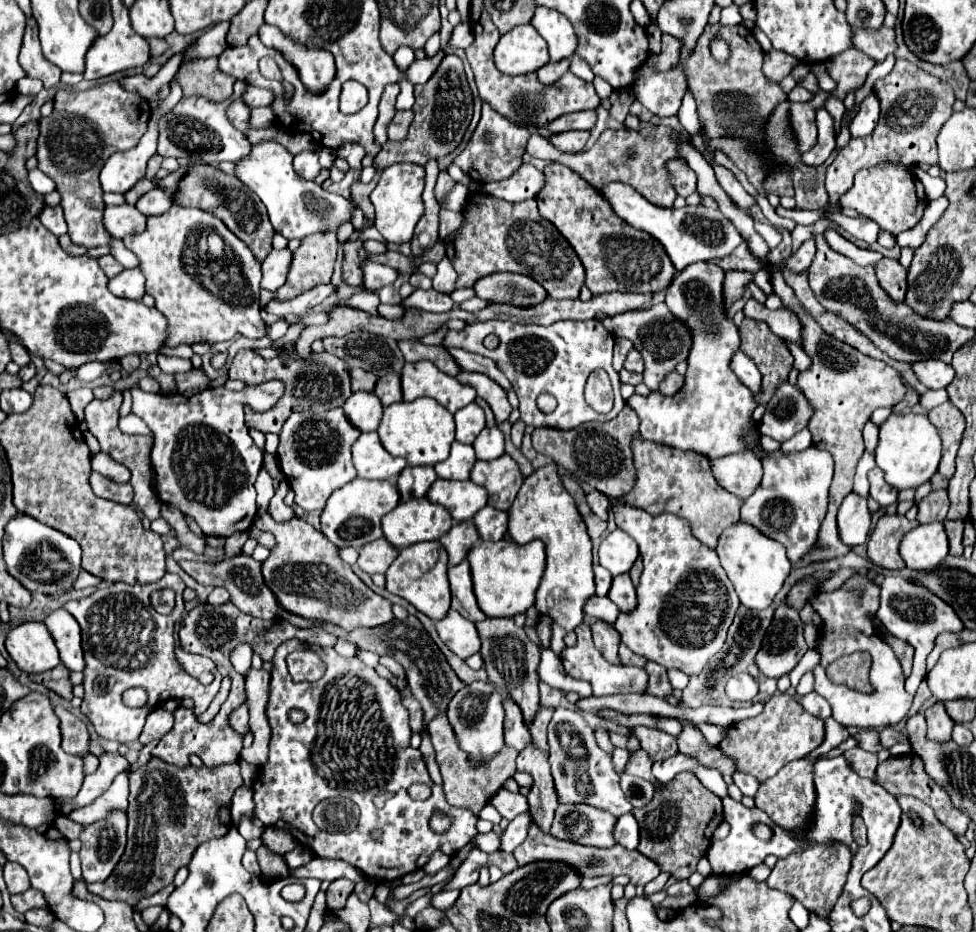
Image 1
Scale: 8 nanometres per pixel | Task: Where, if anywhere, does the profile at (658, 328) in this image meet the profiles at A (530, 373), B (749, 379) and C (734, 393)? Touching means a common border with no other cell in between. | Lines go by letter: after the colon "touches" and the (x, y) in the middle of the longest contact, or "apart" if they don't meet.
A: touches (607, 328)
B: apart
C: touches (685, 323)

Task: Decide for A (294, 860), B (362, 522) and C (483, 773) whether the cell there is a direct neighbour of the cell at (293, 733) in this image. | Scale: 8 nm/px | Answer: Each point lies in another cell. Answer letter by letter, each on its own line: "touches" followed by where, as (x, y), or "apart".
A: touches (307, 848)
B: apart
C: touches (458, 806)

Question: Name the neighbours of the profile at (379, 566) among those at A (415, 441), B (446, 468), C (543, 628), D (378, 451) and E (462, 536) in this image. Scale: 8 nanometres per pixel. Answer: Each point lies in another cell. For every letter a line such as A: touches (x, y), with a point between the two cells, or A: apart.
A: apart
B: apart
C: apart
D: apart
E: apart

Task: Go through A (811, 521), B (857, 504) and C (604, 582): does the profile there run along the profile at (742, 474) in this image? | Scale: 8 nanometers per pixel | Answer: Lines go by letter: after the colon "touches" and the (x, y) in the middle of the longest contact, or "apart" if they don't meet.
A: touches (760, 481)
B: apart
C: apart

